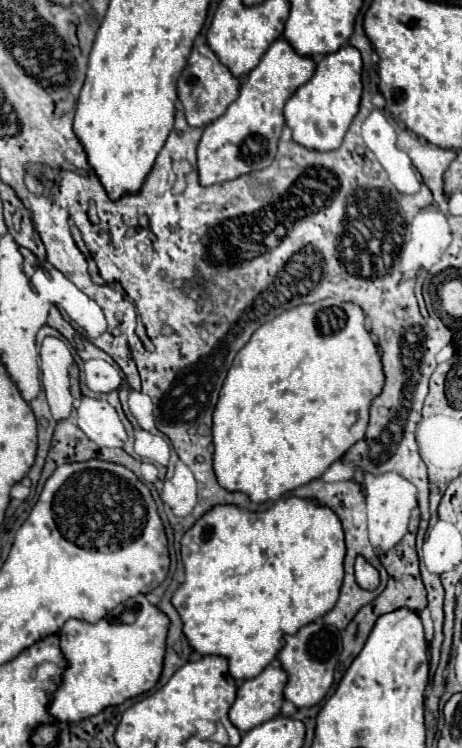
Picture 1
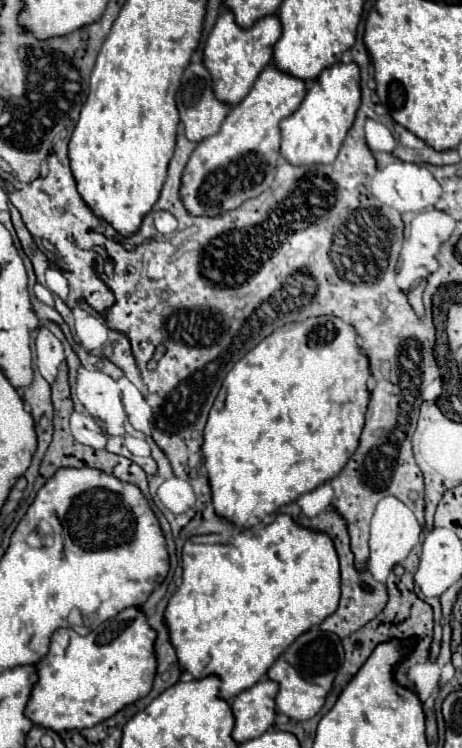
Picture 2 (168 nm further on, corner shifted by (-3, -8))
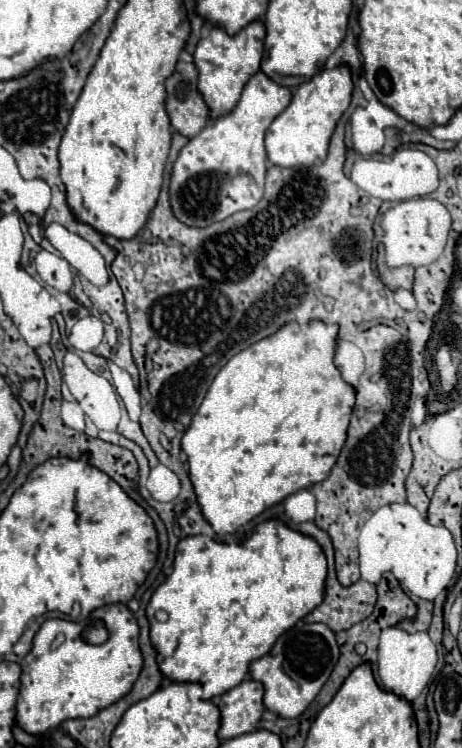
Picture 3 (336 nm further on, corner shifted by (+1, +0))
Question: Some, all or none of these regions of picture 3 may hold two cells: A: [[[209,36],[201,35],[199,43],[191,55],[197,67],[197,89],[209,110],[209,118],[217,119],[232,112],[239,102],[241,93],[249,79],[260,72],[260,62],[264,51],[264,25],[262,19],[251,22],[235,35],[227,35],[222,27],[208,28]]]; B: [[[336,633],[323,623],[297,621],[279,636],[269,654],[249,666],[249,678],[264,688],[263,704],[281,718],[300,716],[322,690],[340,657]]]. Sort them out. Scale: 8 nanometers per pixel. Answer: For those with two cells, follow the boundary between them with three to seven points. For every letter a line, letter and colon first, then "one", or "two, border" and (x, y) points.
A: one
B: one

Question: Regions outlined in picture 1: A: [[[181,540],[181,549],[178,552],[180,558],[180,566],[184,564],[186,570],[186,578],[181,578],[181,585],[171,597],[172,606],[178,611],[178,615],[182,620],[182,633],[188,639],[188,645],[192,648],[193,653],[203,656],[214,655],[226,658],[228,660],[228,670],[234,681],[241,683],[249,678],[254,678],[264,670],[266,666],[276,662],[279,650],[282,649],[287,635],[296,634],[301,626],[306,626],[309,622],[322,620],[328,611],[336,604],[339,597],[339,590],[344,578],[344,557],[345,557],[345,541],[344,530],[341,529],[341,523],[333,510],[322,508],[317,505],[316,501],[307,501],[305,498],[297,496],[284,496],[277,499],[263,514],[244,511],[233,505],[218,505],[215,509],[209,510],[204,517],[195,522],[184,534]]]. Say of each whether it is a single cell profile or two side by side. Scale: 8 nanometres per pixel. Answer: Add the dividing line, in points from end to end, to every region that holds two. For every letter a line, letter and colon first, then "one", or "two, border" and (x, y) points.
A: one

